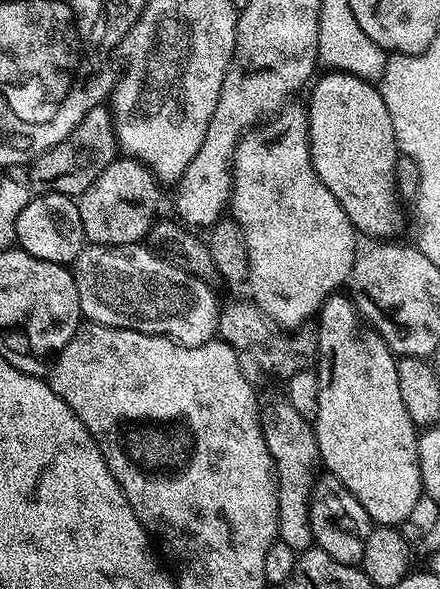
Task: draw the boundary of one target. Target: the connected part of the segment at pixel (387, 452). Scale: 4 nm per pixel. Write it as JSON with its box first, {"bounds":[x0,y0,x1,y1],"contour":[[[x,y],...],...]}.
{"bounds":[313,292,424,527],"contour":[[[343,292],[332,294],[324,302],[317,315],[317,333],[319,395],[313,425],[322,469],[337,476],[337,480],[341,480],[341,484],[361,500],[361,508],[369,512],[372,523],[398,527],[403,524],[399,522],[405,521],[418,508],[419,498],[424,497],[424,492],[417,456],[419,434],[401,400],[396,355],[392,354],[381,335],[359,317],[350,297]]]}

